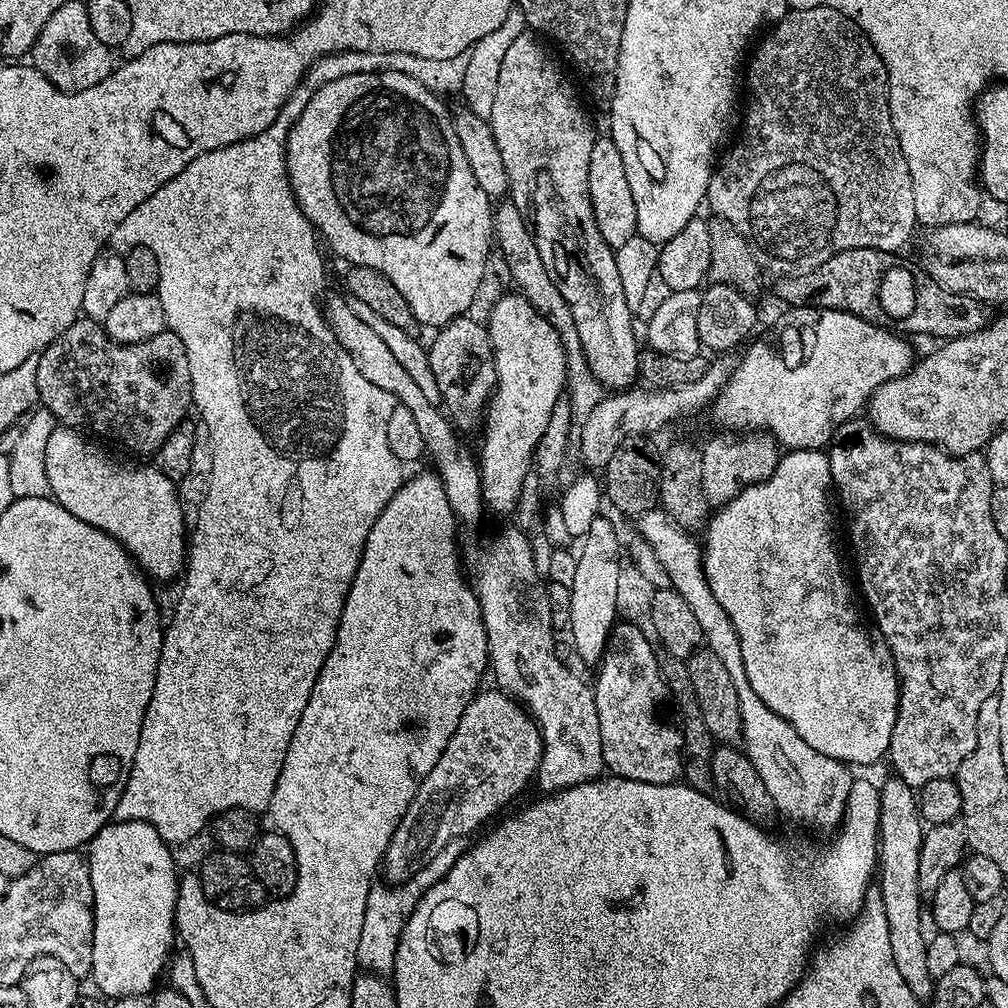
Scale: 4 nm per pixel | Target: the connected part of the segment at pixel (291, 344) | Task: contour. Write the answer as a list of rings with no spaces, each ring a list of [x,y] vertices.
[[[282,114],[271,127],[254,138],[243,140],[242,142],[231,144],[218,150],[203,152],[198,158],[194,158],[194,162],[190,162],[190,166],[186,166],[186,170],[182,170],[182,174],[178,174],[173,180],[166,182],[166,186],[162,186],[154,194],[150,194],[150,198],[146,198],[146,202],[142,202],[142,206],[130,210],[128,217],[116,227],[115,239],[117,241],[125,240],[125,245],[128,248],[149,248],[150,250],[154,250],[154,254],[158,254],[158,266],[160,267],[158,295],[166,310],[168,328],[175,336],[182,338],[182,344],[186,346],[186,352],[190,358],[192,402],[195,411],[200,411],[201,417],[199,416],[199,419],[202,421],[202,424],[202,419],[204,419],[204,424],[208,427],[209,433],[207,432],[207,435],[211,439],[212,453],[214,454],[214,474],[210,478],[210,494],[206,494],[206,502],[202,502],[198,506],[197,512],[200,513],[196,516],[196,533],[193,531],[190,536],[186,557],[186,571],[182,576],[184,589],[180,592],[180,601],[176,604],[176,613],[173,614],[172,621],[167,621],[164,629],[162,654],[158,658],[158,674],[156,675],[156,685],[154,686],[154,694],[152,695],[152,705],[149,706],[144,715],[142,734],[138,742],[138,754],[134,754],[132,773],[128,779],[126,790],[118,802],[115,815],[116,820],[141,820],[150,826],[154,826],[154,830],[158,830],[160,837],[169,846],[177,846],[176,844],[184,844],[187,840],[194,839],[203,828],[205,831],[211,825],[213,819],[219,816],[221,812],[225,812],[231,808],[246,808],[249,812],[259,813],[261,811],[260,808],[267,809],[271,805],[272,795],[278,786],[278,778],[282,774],[286,750],[294,738],[294,730],[298,730],[298,722],[310,702],[310,694],[314,690],[314,682],[318,678],[318,674],[322,670],[322,666],[326,662],[330,650],[336,645],[336,631],[340,625],[342,610],[344,609],[344,603],[352,585],[352,579],[356,576],[356,571],[360,566],[360,555],[364,553],[364,543],[368,541],[368,535],[376,519],[380,517],[382,510],[391,502],[396,491],[404,485],[406,479],[406,473],[404,473],[405,465],[394,454],[394,450],[390,448],[390,438],[388,437],[390,416],[394,414],[394,410],[398,407],[396,397],[391,396],[386,390],[374,386],[374,382],[370,382],[370,378],[366,378],[363,368],[356,363],[352,353],[344,349],[344,345],[340,343],[339,336],[332,331],[332,326],[328,323],[325,313],[322,311],[321,301],[320,304],[316,301],[316,295],[324,288],[324,260],[320,257],[319,246],[316,245],[318,233],[313,228],[311,222],[308,221],[308,217],[304,215],[303,209],[297,203],[296,193],[292,191],[292,181],[288,179],[288,150],[286,145],[288,143],[288,135],[292,133],[293,123],[294,120],[291,115],[288,117],[288,114]]]

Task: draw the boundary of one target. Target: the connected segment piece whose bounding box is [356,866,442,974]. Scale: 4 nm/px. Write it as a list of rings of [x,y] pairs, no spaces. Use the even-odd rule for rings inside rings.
[[[425,866],[411,876],[409,880],[403,881],[399,886],[388,886],[392,888],[380,888],[374,886],[368,895],[366,902],[366,918],[362,918],[362,938],[358,938],[358,950],[356,958],[361,969],[375,972],[377,974],[388,974],[396,967],[396,951],[400,946],[400,936],[404,933],[406,922],[412,917],[412,912],[416,909],[416,904],[421,896],[440,881],[442,875],[441,869],[436,869],[436,866]]]

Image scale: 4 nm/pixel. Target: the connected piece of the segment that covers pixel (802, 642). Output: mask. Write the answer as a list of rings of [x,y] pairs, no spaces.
[[[806,448],[785,451],[780,461],[776,463],[774,474],[768,480],[761,480],[758,484],[751,484],[741,489],[731,503],[723,505],[717,511],[720,513],[717,516],[715,513],[709,519],[706,525],[708,548],[706,544],[702,559],[708,581],[712,585],[712,592],[731,617],[736,636],[740,639],[740,649],[743,652],[749,684],[776,714],[795,726],[798,734],[806,742],[806,746],[814,746],[818,754],[826,754],[830,758],[840,760],[843,764],[855,766],[855,764],[872,764],[875,760],[885,759],[888,756],[890,738],[894,734],[896,715],[900,709],[900,680],[896,676],[894,658],[890,654],[888,643],[884,641],[883,636],[874,634],[862,611],[853,577],[851,575],[848,577],[844,573],[844,564],[840,561],[840,544],[836,541],[836,528],[832,525],[832,508],[828,505],[828,492],[830,496],[833,488],[830,462],[823,451]]]

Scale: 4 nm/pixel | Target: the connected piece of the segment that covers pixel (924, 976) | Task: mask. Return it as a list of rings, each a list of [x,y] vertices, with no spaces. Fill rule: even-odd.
[[[890,776],[880,786],[880,846],[878,849],[878,891],[886,911],[890,929],[890,950],[894,964],[906,986],[920,1003],[931,1001],[935,981],[927,969],[927,935],[922,926],[921,882],[918,880],[918,860],[924,840],[924,823],[920,819],[919,799],[915,789],[897,776]]]

